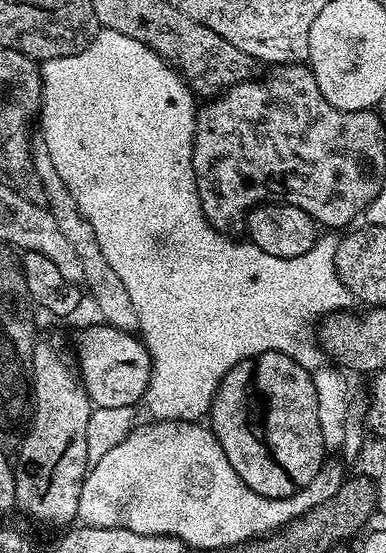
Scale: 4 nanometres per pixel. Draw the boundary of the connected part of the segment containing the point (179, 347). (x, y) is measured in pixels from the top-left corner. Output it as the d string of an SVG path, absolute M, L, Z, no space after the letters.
M101 30L78 54L46 60L39 67L44 85L42 86L38 122L40 122L41 130L44 131L42 142L50 154L50 162L54 162L54 170L58 170L58 175L62 178L62 182L66 182L70 194L74 194L81 214L90 222L90 226L94 226L98 246L102 246L102 254L106 254L106 262L110 262L110 266L114 266L118 278L122 278L122 286L126 286L126 290L130 290L130 302L134 302L134 310L138 310L138 322L140 323L138 332L152 357L152 376L149 378L148 391L142 399L143 406L148 407L148 412L152 415L149 417L153 421L203 421L209 415L212 396L220 384L220 379L234 366L251 361L267 352L281 352L294 358L294 362L298 362L303 368L311 369L313 367L312 355L318 352L317 341L313 339L314 325L334 312L347 309L351 305L348 303L353 303L354 300L336 273L336 251L340 245L340 236L336 234L321 235L317 239L316 245L306 254L287 260L286 258L274 258L270 254L258 250L250 242L239 244L238 241L232 240L236 238L229 238L225 233L210 227L196 193L196 179L192 169L190 141L196 129L198 113L194 106L192 109L194 93L188 87L184 77L168 61L154 50L147 48L142 42L138 42L134 38L126 38L126 34Z

